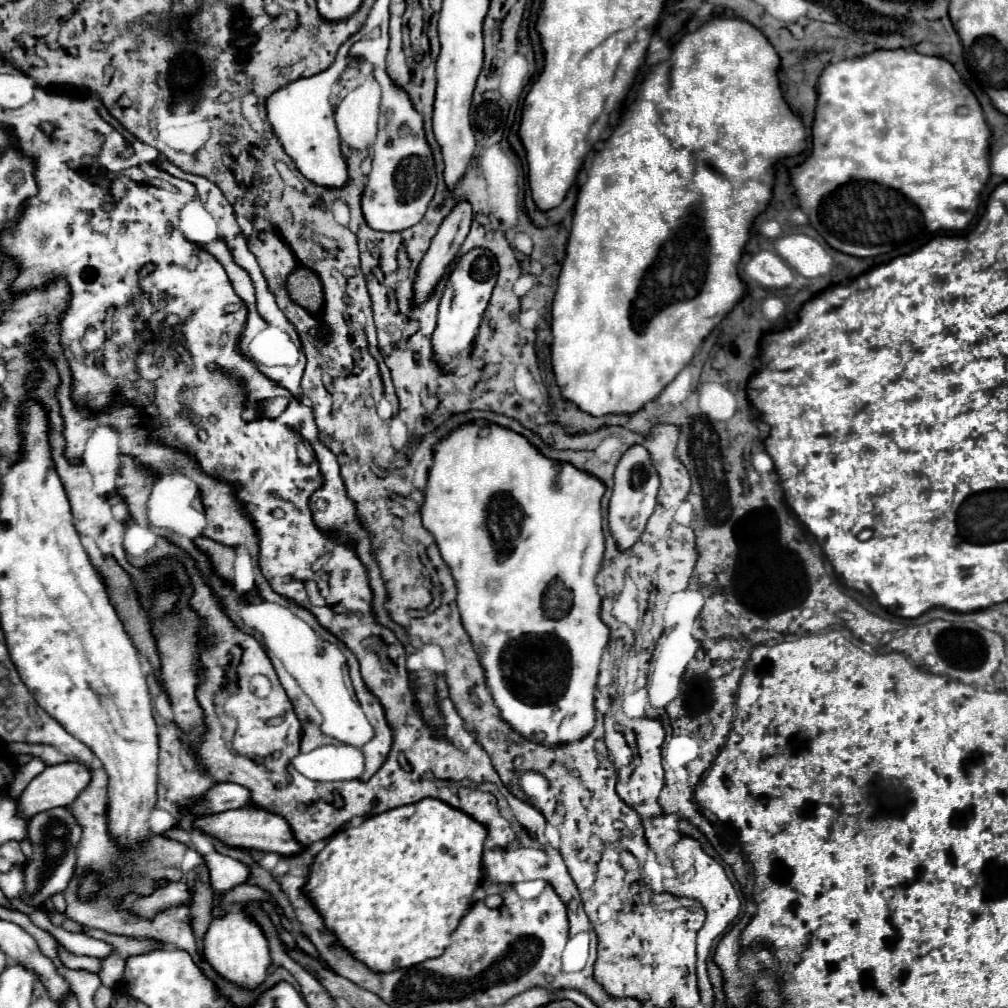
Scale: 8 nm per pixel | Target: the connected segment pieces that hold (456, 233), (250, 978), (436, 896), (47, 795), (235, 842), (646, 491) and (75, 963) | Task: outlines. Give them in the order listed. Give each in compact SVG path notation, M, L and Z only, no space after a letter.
M458 202L454 206L454 210L446 216L446 220L442 222L438 234L434 236L428 252L424 254L424 258L422 258L422 262L418 266L418 272L416 272L416 278L414 278L414 284L412 284L412 304L414 306L424 304L432 296L434 286L446 274L448 266L456 258L456 254L458 254L458 250L460 250L460 246L462 246L462 242L464 242L464 238L466 238L466 234L470 230L470 222L472 222L472 208L470 208L470 204L468 202Z
M240 906L228 910L226 916L212 920L204 938L204 958L220 978L246 990L256 990L268 976L270 966L268 942L260 926L252 918L248 918Z
M422 798L420 802L370 816L360 826L330 836L310 864L302 894L310 898L324 926L336 936L336 942L372 972L416 966L424 960L438 958L450 946L450 934L466 914L468 900L482 880L480 862L484 840L486 828L482 824L442 804L442 800Z
M78 762L46 766L44 772L40 772L20 792L16 800L16 814L30 820L44 810L68 806L88 786L90 778L90 770Z
M238 808L238 810L226 810L220 814L208 814L200 816L192 822L200 832L224 842L226 846L236 848L248 848L248 850L260 850L260 852L276 852L280 856L292 856L302 852L302 846L294 840L288 822L282 816L270 814L260 808Z
M632 446L618 462L616 472L614 472L614 490L610 498L610 508L608 508L608 526L610 532L616 540L616 548L620 552L632 548L638 538L644 532L644 526L654 512L656 506L656 494L658 494L660 478L650 462L650 454L642 446Z
M58 944L56 950L58 950L58 956L60 956L62 964L68 966L68 968L72 968L72 970L86 970L86 972L92 972L92 974L100 972L100 960L98 958L76 956L70 950L66 950L62 944Z

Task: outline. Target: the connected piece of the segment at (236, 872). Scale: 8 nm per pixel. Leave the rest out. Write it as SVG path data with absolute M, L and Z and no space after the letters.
M216 850L204 852L204 862L210 870L210 886L214 894L224 894L232 890L234 886L244 884L248 880L250 870L242 862L222 856Z

